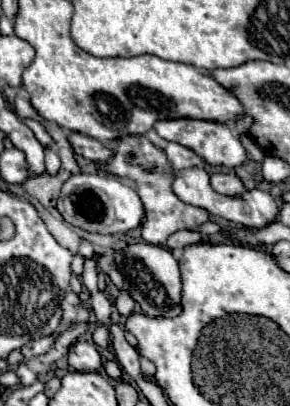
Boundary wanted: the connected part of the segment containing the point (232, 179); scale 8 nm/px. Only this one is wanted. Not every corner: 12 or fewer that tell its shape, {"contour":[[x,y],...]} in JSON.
{"contour":[[237,173],[211,175],[221,195],[243,195],[245,185]]}

